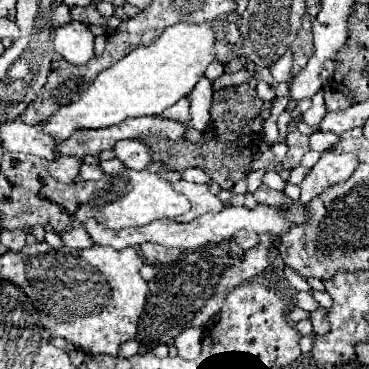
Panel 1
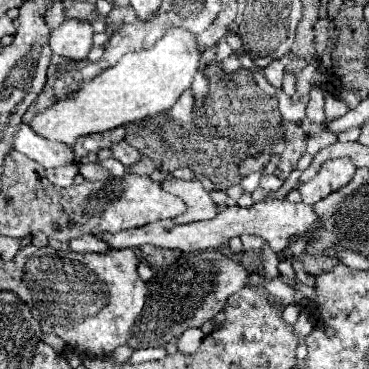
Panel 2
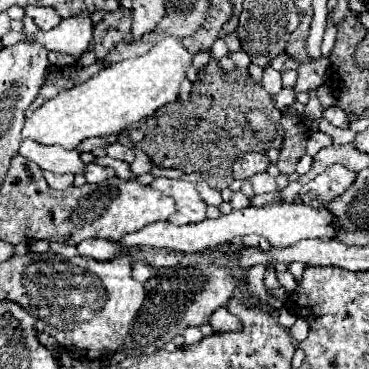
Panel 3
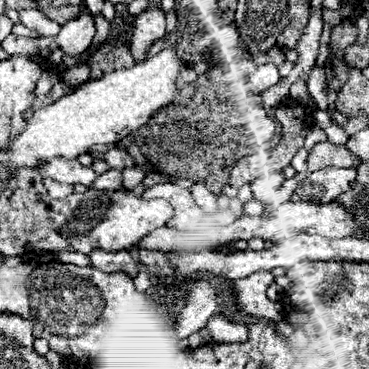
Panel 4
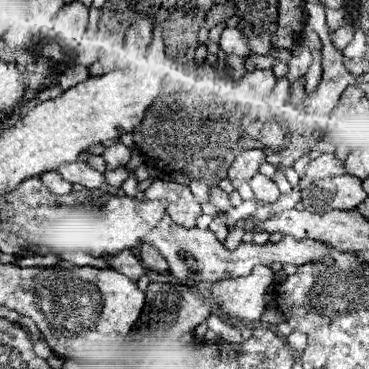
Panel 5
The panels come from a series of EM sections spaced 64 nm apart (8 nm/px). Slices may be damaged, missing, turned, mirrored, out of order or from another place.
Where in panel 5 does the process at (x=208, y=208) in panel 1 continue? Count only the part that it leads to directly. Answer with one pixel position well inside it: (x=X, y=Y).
(x=183, y=208)

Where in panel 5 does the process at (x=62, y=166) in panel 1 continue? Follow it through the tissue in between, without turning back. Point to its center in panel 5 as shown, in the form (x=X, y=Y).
(x=53, y=181)

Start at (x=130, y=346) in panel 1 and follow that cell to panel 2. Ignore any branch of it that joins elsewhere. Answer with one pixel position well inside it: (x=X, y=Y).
(x=123, y=354)

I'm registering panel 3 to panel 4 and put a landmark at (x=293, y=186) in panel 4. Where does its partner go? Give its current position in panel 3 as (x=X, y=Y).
(x=296, y=191)

